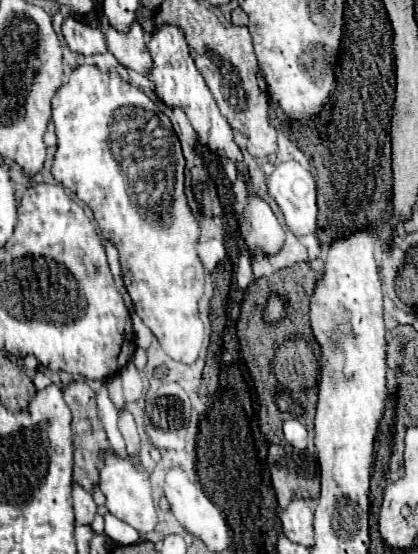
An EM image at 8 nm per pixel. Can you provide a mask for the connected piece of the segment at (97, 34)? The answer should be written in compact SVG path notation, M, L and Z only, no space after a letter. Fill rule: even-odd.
M68 16L64 20L62 34L64 34L72 52L78 52L84 56L94 56L94 54L106 52L104 32L100 28L90 28L90 26L74 20L72 16Z

